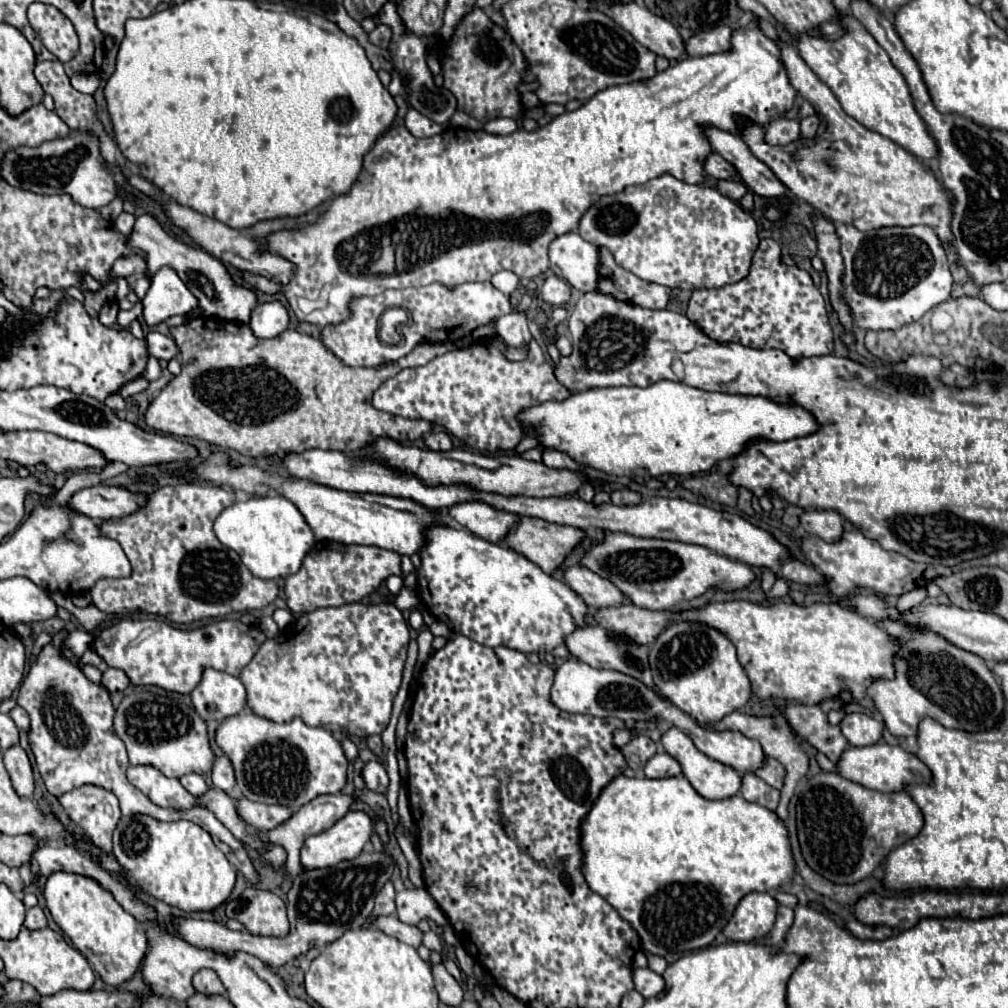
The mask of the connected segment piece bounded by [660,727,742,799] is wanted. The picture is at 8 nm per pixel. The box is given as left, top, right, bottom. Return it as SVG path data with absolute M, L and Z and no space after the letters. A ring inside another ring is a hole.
M670 727L670 729L662 735L660 741L662 741L666 753L672 755L672 757L682 765L684 777L692 783L692 787L694 787L702 797L706 797L706 799L724 799L724 797L732 797L732 795L736 795L736 793L740 791L740 781L742 781L740 773L738 773L736 769L728 767L728 765L722 765L722 763L710 759L710 757L704 755L702 751L698 751L696 745L692 743L692 739L690 739L684 731L680 731L678 727Z

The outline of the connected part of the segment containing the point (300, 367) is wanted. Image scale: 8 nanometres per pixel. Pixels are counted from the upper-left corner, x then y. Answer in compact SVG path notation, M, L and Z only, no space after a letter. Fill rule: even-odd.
M194 317L180 327L170 327L170 335L180 349L180 375L172 377L164 391L148 405L146 425L176 437L196 437L218 447L234 449L246 457L284 455L288 451L302 453L306 449L332 449L342 453L358 453L364 445L378 437L400 439L394 417L372 407L372 393L398 371L422 366L448 351L445 343L417 345L407 356L380 367L346 367L336 359L320 339L286 329L282 337L258 339L248 325L226 323L210 317Z

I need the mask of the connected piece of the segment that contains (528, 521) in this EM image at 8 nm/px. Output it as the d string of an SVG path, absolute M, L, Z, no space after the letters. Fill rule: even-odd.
M522 517L518 527L508 533L506 541L516 553L524 555L532 563L536 563L544 573L552 575L564 563L564 559L582 543L584 537L586 537L586 531L582 531L578 527L556 525L556 523L550 523L544 519L536 519L536 517Z

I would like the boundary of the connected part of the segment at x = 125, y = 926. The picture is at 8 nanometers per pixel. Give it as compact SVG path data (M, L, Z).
M56 871L44 885L44 899L56 925L70 937L72 945L86 955L106 985L118 987L134 977L148 951L146 929L116 903L112 893L102 889L94 879Z

